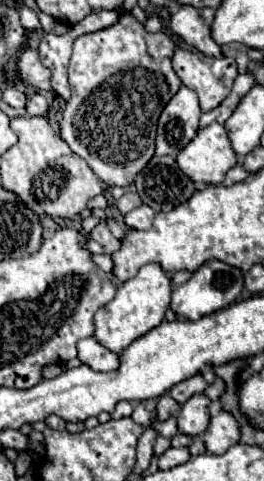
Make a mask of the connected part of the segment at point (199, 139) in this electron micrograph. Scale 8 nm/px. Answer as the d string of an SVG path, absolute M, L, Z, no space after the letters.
M213 122L207 128L201 128L197 136L177 154L177 166L195 184L221 184L229 168L237 166L237 156L229 144L227 130L223 128L223 124Z

